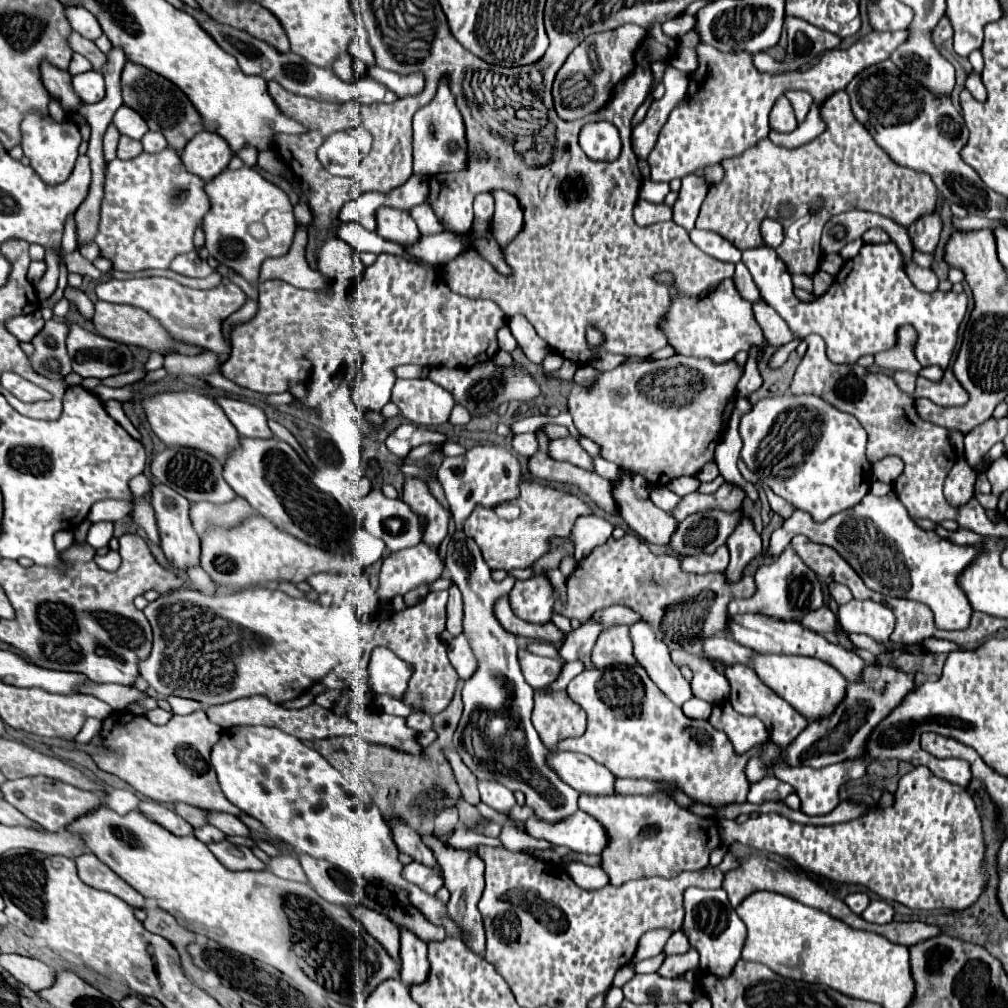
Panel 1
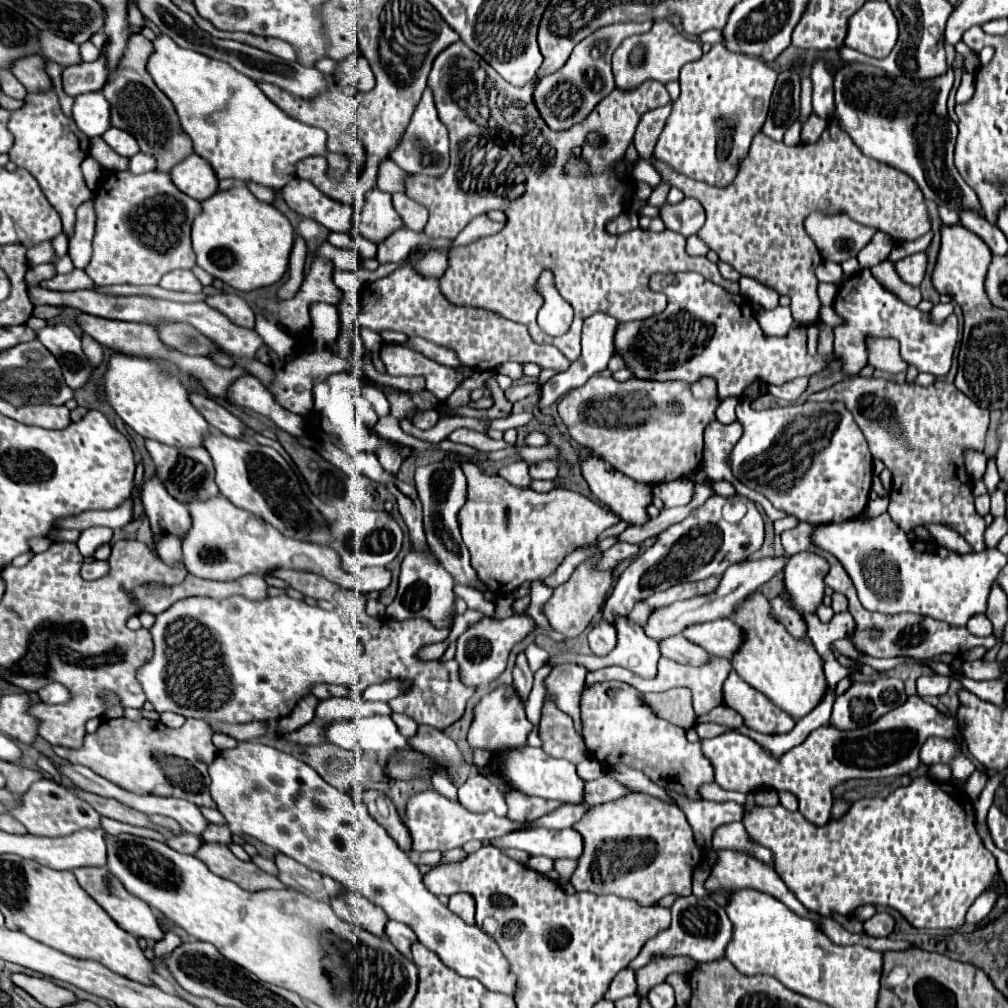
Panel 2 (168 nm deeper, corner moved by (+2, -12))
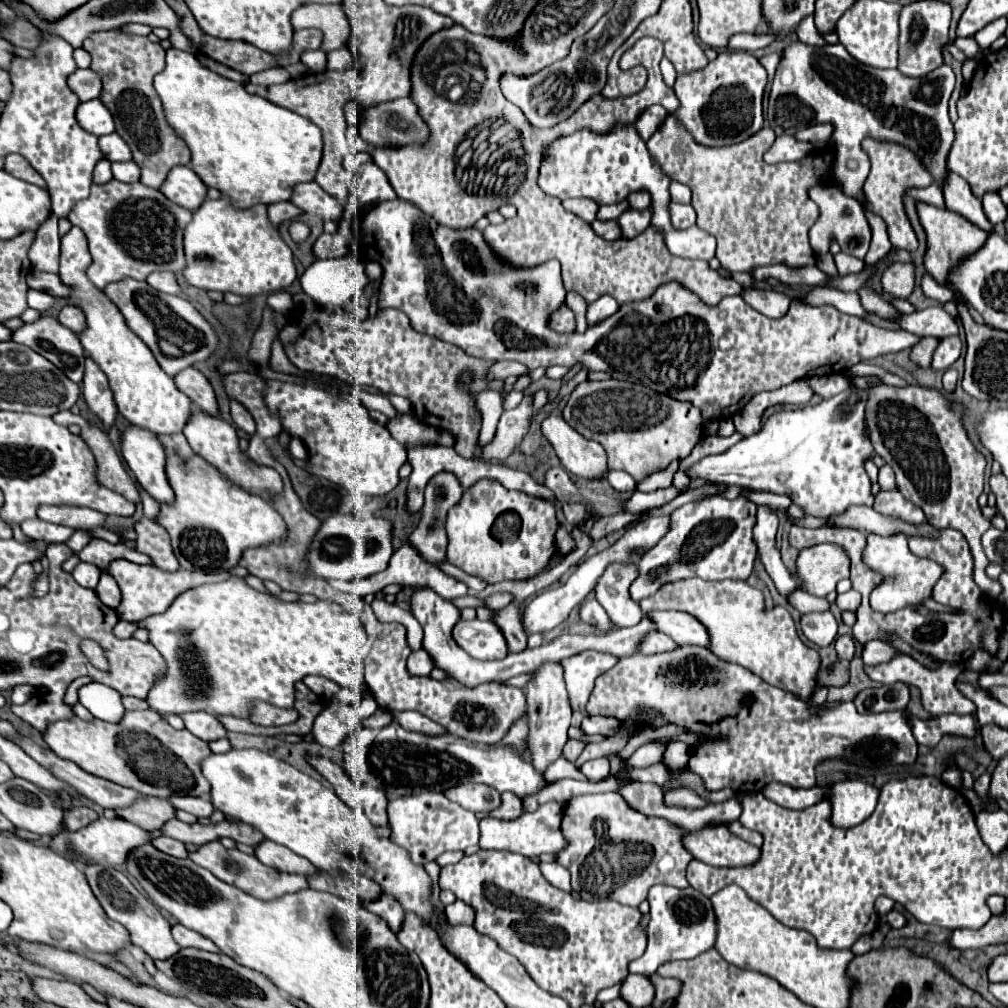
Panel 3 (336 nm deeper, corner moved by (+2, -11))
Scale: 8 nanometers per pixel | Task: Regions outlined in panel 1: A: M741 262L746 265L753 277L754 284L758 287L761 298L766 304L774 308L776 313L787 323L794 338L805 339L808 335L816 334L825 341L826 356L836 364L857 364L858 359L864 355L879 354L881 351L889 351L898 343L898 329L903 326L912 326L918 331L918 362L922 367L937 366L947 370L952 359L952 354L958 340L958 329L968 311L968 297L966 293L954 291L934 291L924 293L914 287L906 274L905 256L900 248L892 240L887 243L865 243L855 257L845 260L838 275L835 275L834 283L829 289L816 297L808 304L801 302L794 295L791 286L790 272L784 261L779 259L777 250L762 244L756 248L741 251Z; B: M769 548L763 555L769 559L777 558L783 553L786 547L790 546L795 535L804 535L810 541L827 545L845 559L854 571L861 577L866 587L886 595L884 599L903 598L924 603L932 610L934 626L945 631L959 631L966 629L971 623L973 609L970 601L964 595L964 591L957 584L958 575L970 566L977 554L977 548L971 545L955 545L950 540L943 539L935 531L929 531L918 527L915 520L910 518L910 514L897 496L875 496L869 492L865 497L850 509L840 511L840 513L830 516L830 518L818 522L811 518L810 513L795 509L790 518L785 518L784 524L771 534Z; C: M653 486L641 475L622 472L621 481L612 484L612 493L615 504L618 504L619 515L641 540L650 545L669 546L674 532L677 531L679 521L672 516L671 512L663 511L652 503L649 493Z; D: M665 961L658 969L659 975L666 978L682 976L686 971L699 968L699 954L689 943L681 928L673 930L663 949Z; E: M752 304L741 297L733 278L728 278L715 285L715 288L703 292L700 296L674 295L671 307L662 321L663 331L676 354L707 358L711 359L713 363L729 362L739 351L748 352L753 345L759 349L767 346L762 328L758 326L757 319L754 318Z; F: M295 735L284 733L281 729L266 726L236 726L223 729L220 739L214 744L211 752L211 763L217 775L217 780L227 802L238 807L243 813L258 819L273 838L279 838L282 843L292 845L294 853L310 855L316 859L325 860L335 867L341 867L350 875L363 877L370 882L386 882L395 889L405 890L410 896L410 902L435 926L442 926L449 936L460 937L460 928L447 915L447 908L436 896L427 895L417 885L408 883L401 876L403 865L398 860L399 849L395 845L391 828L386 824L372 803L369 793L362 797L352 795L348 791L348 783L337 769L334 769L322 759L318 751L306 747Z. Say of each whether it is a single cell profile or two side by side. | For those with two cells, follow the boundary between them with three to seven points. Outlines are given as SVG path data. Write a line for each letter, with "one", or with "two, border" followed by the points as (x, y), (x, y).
A: one
B: one
C: one
D: two, border (691, 946), (684, 953), (666, 956)
E: one
F: one

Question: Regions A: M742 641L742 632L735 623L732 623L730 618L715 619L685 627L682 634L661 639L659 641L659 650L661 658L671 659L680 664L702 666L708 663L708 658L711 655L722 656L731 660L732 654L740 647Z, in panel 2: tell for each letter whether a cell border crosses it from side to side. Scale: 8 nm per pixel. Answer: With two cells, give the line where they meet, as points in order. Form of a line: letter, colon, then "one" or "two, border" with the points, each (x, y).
A: two, border (681, 634), (693, 644), (701, 646), (710, 655)

